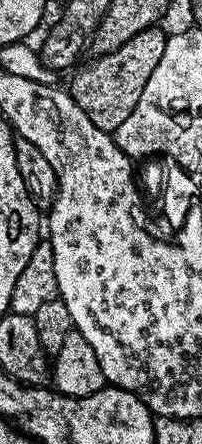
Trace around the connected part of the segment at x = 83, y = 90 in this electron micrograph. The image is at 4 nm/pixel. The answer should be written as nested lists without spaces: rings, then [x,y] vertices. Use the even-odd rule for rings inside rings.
[[[156,27],[146,29],[137,35],[133,35],[133,39],[129,39],[129,43],[124,43],[121,47],[117,47],[117,51],[106,53],[104,57],[95,57],[92,65],[87,65],[69,84],[69,92],[71,98],[77,103],[77,107],[81,107],[81,111],[85,111],[85,115],[89,115],[89,119],[97,127],[101,127],[101,131],[114,134],[117,127],[121,127],[121,123],[125,123],[125,119],[129,119],[129,115],[133,115],[133,107],[137,107],[137,99],[141,99],[141,91],[145,91],[145,83],[149,83],[149,75],[153,75],[157,71],[157,63],[161,63],[161,55],[165,52],[165,43],[168,34],[162,33],[162,28]]]

